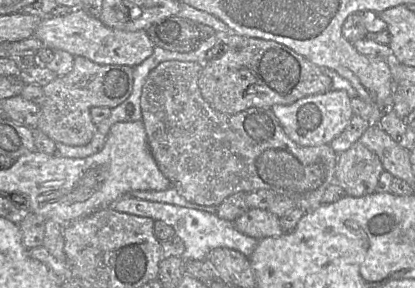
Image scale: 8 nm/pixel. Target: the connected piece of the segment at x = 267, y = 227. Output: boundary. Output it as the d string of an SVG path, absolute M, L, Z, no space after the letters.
M249 209L234 222L235 228L244 235L261 240L284 234L280 218L268 209Z

